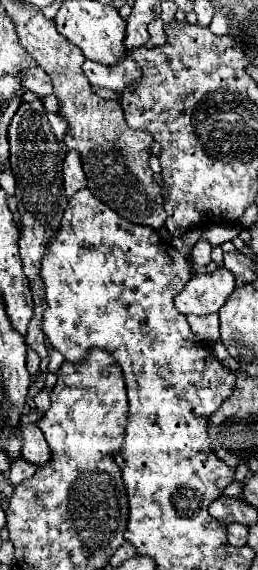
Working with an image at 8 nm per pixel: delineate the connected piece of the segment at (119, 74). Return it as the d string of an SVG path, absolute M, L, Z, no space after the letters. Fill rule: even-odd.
M124 54L122 60L114 66L84 60L82 70L92 86L104 86L104 88L112 88L118 92L124 92L124 88L130 86L134 80L138 80L142 72L128 54Z

